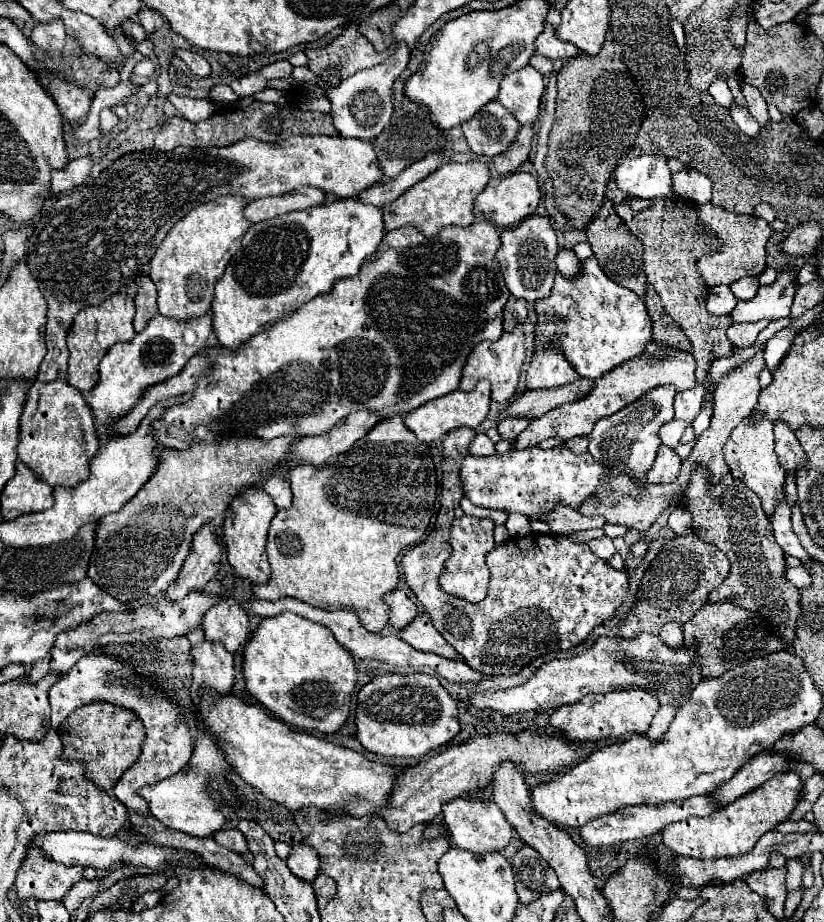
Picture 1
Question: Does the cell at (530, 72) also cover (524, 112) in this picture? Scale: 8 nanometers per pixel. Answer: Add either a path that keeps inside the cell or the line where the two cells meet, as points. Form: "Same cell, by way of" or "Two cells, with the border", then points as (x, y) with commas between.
Same cell, by way of (525, 92)

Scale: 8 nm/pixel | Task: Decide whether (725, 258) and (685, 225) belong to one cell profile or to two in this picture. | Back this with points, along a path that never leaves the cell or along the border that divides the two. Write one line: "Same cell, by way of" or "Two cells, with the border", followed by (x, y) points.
Two cells, with the border (708, 289), (702, 274), (698, 271), (697, 262), (707, 252), (716, 251), (719, 243)

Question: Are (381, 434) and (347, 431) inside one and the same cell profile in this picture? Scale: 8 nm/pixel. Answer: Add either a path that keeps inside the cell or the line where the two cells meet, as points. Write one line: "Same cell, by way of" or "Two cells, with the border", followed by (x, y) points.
Two cells, with the border (295, 464), (309, 463), (314, 465), (314, 467), (322, 467), (332, 457), (347, 453), (379, 422), (395, 416), (402, 417)

